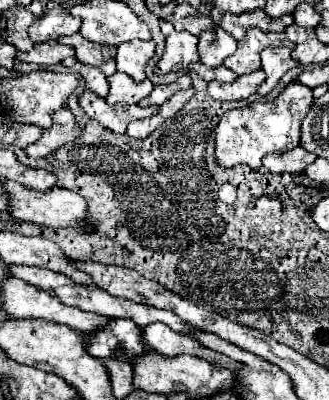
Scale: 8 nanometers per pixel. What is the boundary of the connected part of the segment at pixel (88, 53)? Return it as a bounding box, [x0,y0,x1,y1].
[58,33,116,77]

